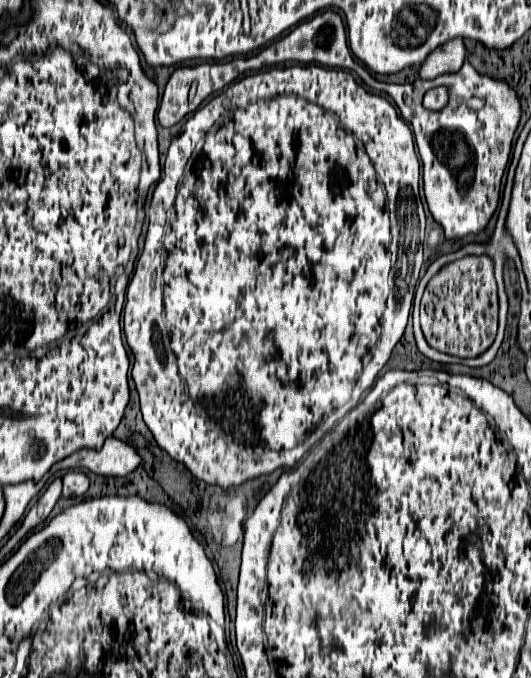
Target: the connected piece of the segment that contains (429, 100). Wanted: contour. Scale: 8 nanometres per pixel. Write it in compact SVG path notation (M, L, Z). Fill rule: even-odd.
M446 87L430 89L430 91L424 95L424 107L430 109L430 111L440 111L446 103L448 103L448 91L446 91Z

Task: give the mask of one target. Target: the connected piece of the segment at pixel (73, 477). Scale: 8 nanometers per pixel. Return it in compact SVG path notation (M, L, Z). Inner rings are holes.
M70 471L68 475L64 475L64 497L76 497L76 495L84 495L90 487L90 479L86 473L82 471Z

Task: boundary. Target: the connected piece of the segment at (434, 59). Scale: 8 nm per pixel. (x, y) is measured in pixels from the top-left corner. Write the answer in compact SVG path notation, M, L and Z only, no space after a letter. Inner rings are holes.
M452 39L438 49L434 49L424 65L420 67L420 77L422 79L434 79L444 73L456 73L464 61L468 59L468 51L462 39Z

